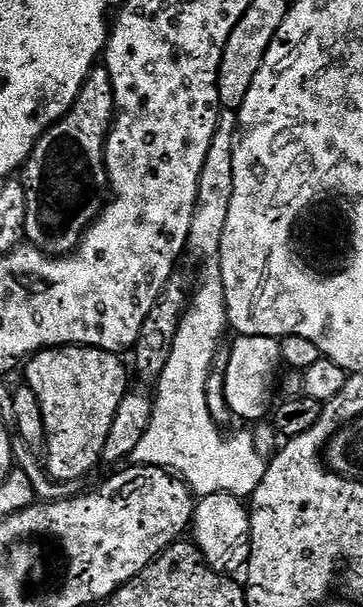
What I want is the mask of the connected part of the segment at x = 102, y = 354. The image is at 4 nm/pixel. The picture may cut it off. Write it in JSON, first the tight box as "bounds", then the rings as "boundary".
{"bounds":[25,346,129,482],"boundary":[[[56,346],[46,350],[40,350],[37,354],[32,354],[27,366],[27,378],[25,378],[26,385],[33,388],[33,392],[37,392],[37,400],[41,404],[41,412],[45,420],[45,432],[47,433],[47,440],[45,443],[45,455],[47,454],[47,470],[51,473],[51,478],[55,482],[75,482],[78,478],[83,478],[95,465],[100,465],[103,449],[105,448],[105,440],[109,436],[109,428],[113,428],[113,420],[117,416],[117,408],[121,404],[121,400],[127,393],[129,393],[129,386],[127,386],[127,374],[129,378],[129,370],[123,367],[123,362],[118,353],[109,350],[98,350],[92,346]]]}

